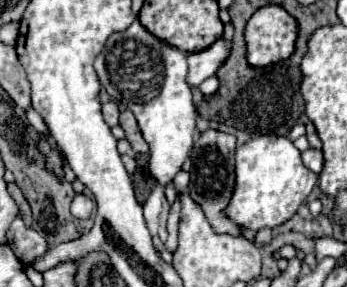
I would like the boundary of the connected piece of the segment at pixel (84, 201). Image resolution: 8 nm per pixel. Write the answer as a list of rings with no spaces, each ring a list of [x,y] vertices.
[[[80,193],[72,201],[72,215],[78,217],[78,219],[88,219],[92,215],[94,207],[96,207],[94,199],[88,197],[88,195],[84,195],[84,193]]]

